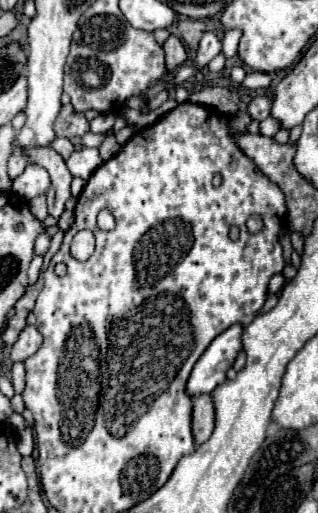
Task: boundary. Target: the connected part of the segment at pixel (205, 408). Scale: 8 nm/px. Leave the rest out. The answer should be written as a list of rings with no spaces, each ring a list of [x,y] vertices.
[[[208,394],[204,396],[194,396],[192,398],[192,436],[194,444],[200,446],[208,436],[212,434],[214,428],[214,408],[212,408],[212,398]]]

